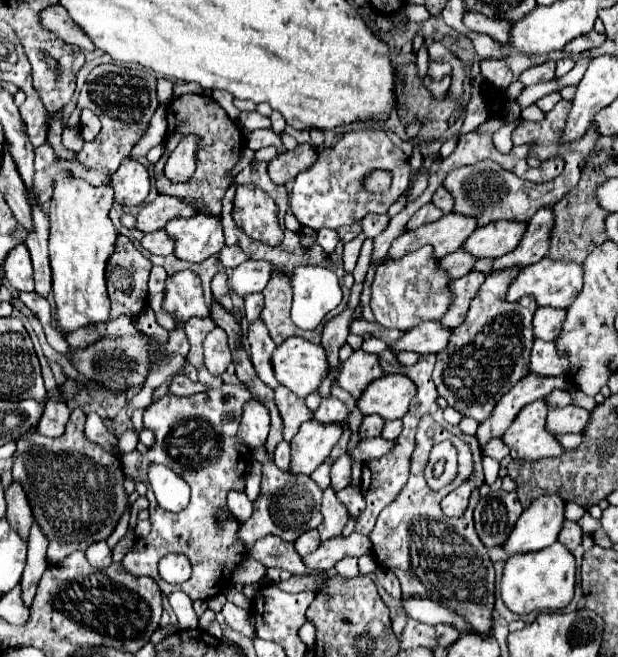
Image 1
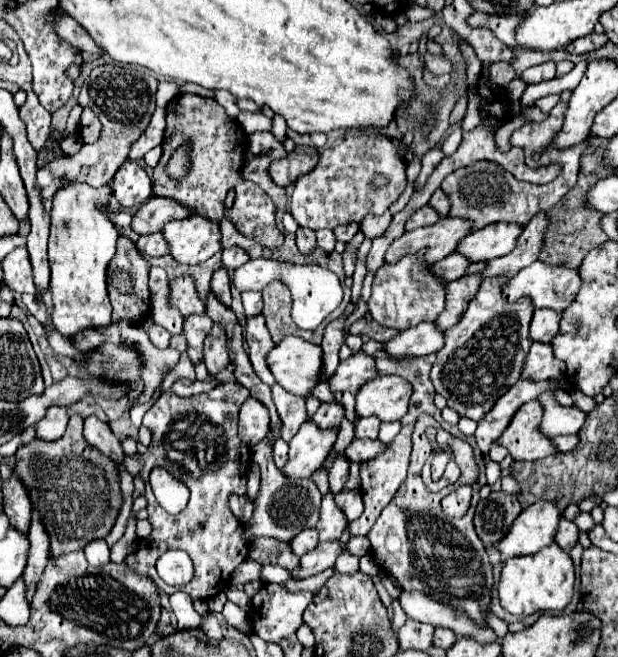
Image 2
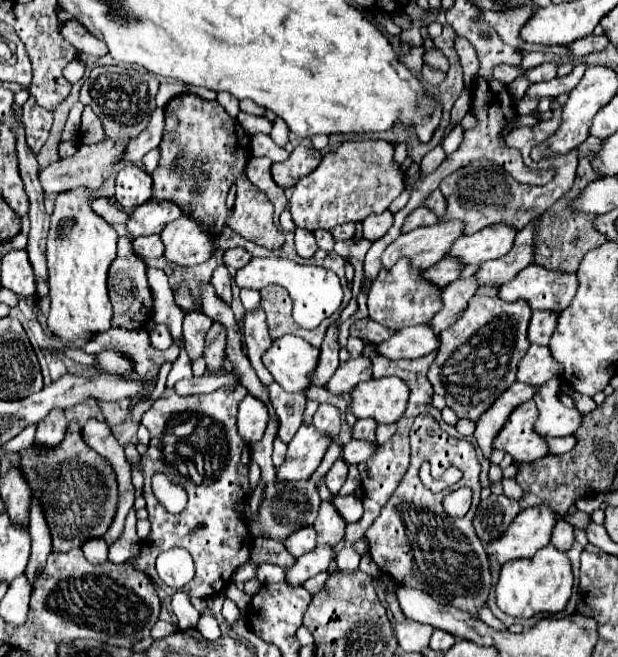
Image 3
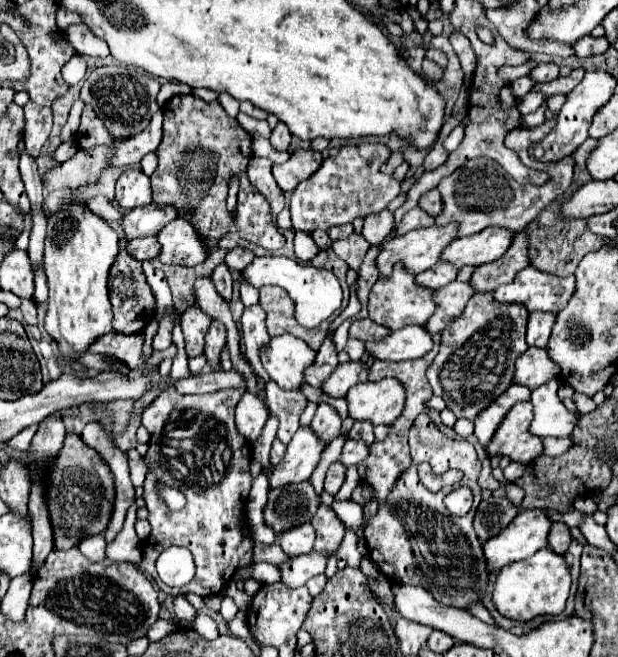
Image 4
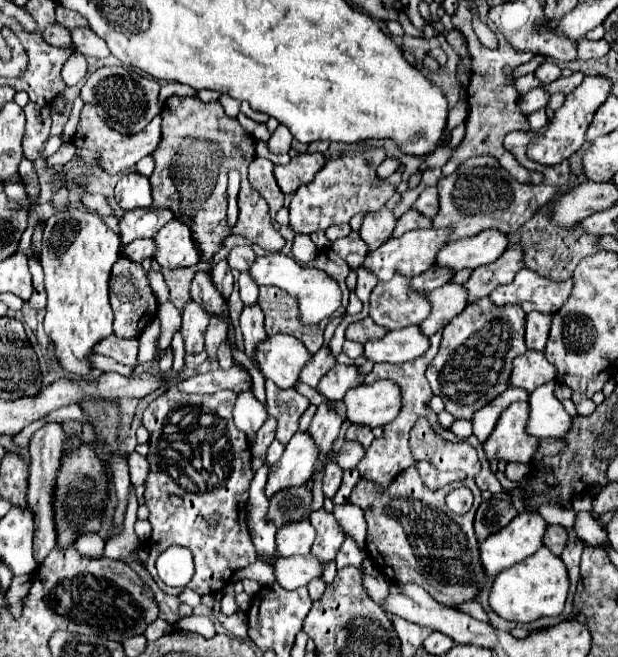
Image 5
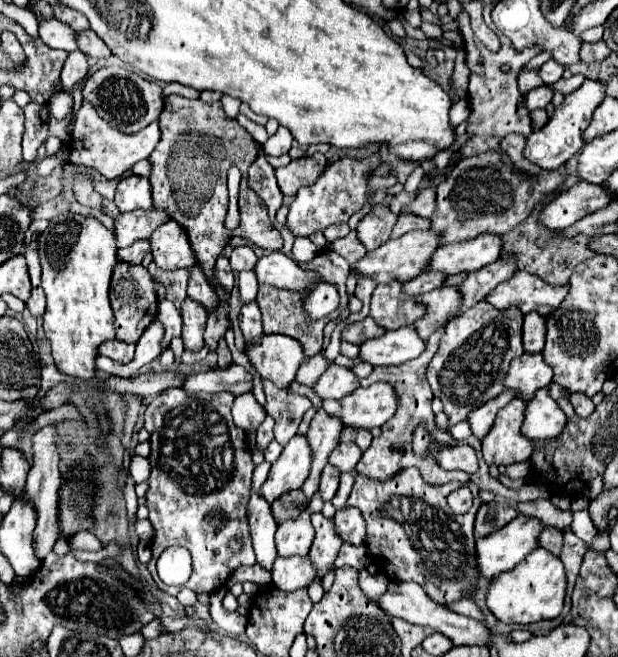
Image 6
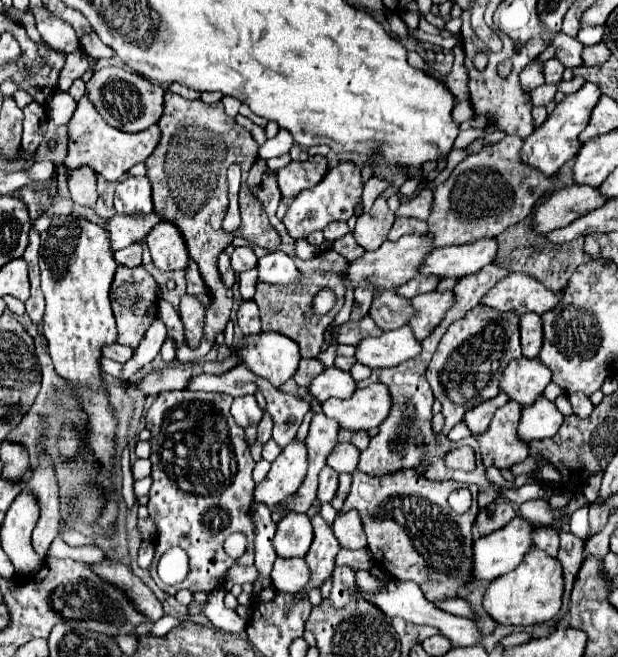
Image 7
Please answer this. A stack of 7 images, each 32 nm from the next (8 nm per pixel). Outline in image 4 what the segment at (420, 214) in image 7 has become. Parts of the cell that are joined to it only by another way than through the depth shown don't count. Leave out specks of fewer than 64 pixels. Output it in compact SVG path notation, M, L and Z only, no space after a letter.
M436 188L428 190L428 192L420 198L418 208L422 208L424 212L428 212L428 214L432 214L432 216L440 214L440 212L442 212L442 198L440 198L440 192L438 192Z

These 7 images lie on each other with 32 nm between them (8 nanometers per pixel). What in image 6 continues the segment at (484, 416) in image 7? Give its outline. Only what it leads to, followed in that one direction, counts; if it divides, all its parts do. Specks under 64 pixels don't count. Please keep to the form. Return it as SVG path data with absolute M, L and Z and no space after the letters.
M502 392L502 394L498 394L494 400L490 400L490 402L484 402L482 406L478 406L478 408L474 408L470 414L468 414L468 424L470 424L470 428L472 428L472 434L476 436L476 438L482 438L482 434L486 434L486 430L490 430L490 422L494 422L494 414L498 414L498 410L502 408L502 406L506 406L508 402L512 402L514 400L514 394L510 394L510 392Z

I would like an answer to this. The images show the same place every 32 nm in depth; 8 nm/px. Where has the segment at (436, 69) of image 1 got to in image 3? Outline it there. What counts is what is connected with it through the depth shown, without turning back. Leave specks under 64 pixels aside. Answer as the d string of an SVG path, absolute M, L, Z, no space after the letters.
M426 50L424 60L426 60L430 66L440 68L442 72L446 72L446 70L448 70L448 58L446 58L440 50Z

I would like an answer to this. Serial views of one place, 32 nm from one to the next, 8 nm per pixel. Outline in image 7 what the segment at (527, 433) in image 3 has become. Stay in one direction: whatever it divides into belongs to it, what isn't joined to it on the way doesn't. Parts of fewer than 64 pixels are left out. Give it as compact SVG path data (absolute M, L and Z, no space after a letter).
M506 402L496 410L488 430L476 436L484 466L496 466L500 470L512 468L528 456L528 444L518 442L518 436L514 434L520 412L520 406L514 406L514 402Z

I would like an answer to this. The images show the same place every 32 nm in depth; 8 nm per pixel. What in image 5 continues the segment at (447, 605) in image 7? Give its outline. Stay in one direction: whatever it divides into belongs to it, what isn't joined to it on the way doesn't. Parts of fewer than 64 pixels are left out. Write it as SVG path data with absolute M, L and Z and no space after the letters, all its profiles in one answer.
M474 600L465 602L459 606L456 606L455 608L472 616L475 619L483 622L489 622L487 613L484 612L482 606Z

